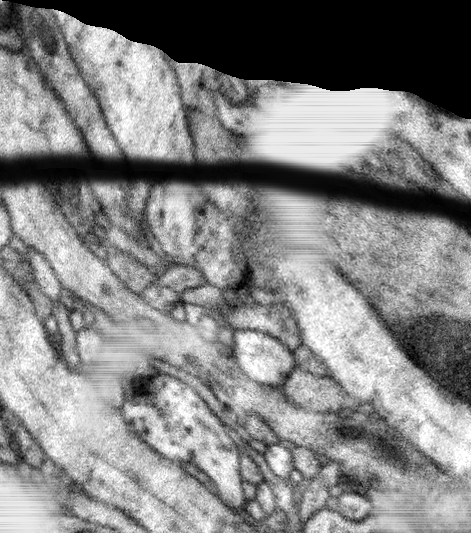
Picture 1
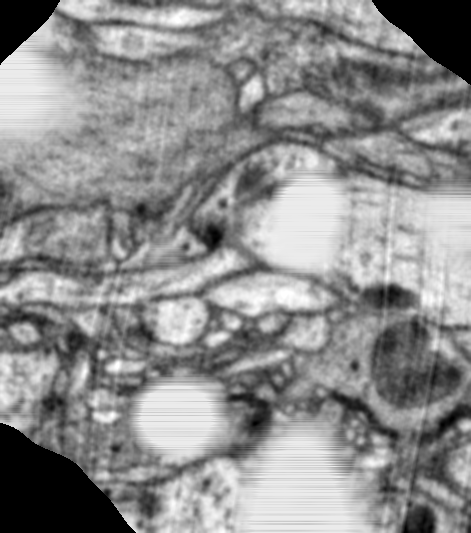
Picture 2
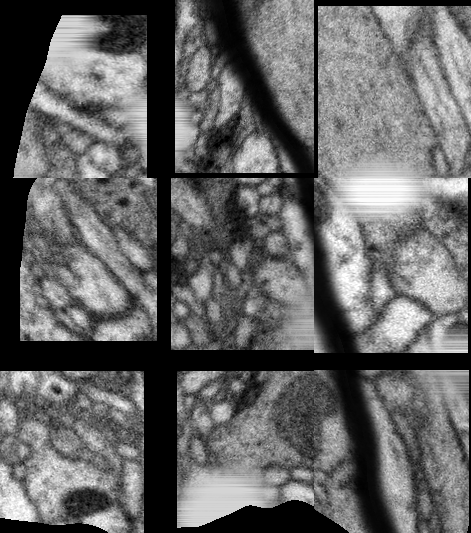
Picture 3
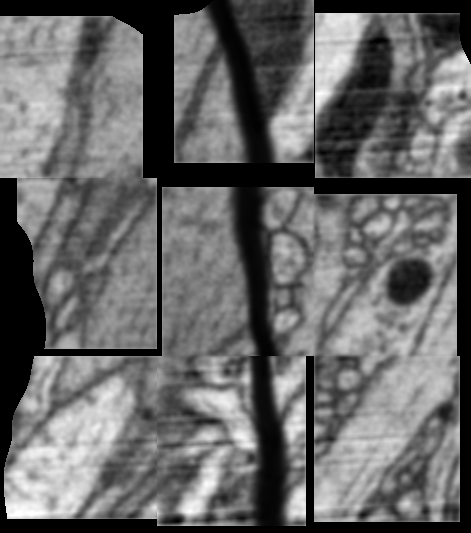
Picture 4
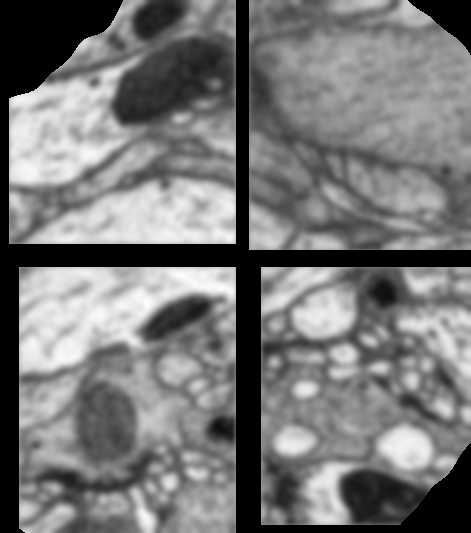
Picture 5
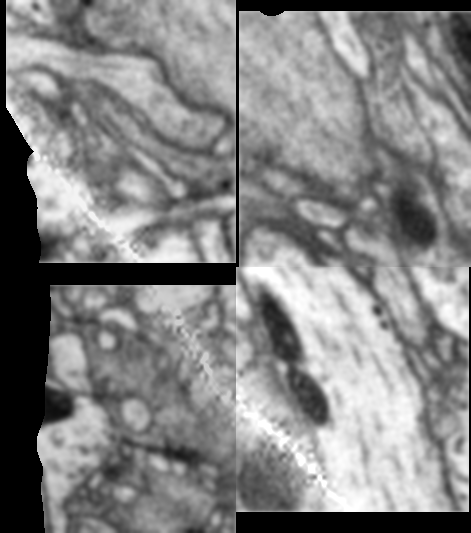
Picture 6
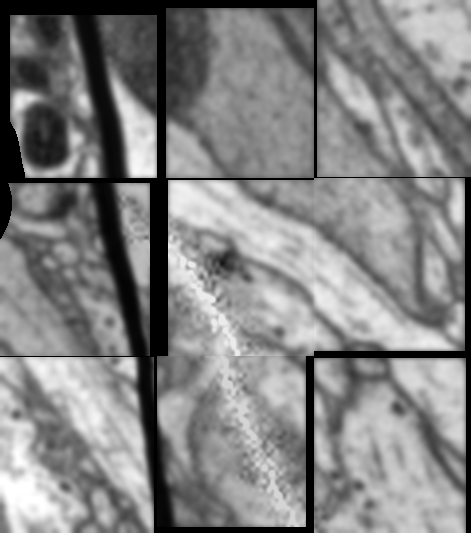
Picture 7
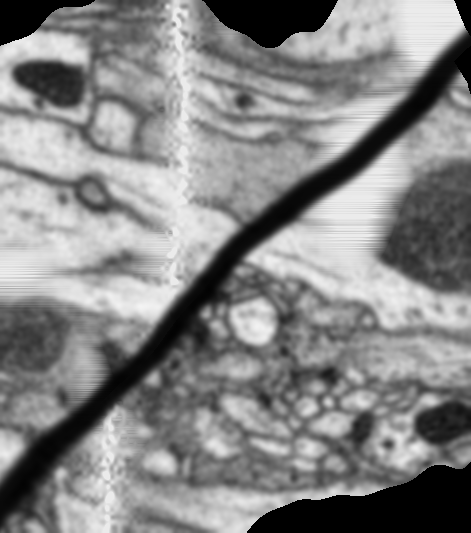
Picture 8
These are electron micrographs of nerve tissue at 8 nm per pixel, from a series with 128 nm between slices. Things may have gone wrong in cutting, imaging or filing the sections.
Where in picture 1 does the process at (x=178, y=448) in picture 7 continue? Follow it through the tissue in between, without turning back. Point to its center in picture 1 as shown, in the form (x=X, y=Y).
(x=178, y=278)

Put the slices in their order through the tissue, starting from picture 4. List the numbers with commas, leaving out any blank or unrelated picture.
4, 1, 7, 8, 3, 2, 6, 5

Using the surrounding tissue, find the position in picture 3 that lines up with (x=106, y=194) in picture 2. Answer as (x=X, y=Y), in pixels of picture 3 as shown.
(x=273, y=74)

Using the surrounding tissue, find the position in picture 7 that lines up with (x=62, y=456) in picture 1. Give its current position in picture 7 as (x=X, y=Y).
(x=88, y=447)

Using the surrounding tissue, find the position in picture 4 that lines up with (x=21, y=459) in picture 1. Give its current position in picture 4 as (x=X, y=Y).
(x=428, y=450)

